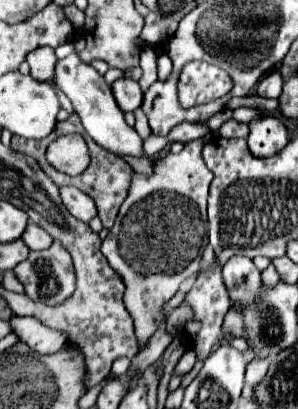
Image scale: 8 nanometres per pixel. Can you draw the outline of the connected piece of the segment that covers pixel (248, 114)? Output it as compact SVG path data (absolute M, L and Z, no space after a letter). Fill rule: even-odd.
M240 107L240 109L234 109L234 119L238 119L238 121L242 121L242 123L250 123L250 121L254 121L254 119L258 119L262 115L262 111L258 111L258 109L246 109L246 107Z

